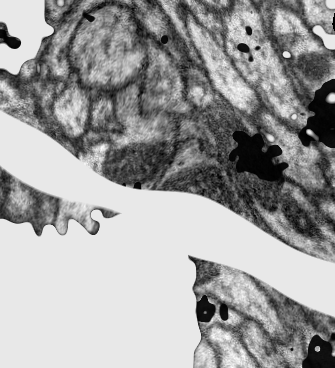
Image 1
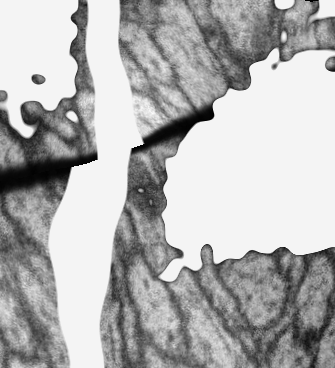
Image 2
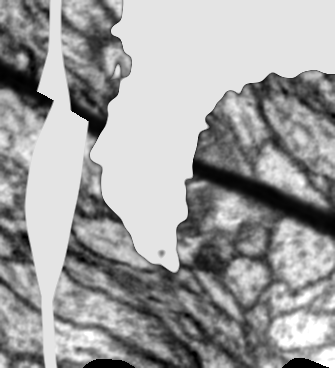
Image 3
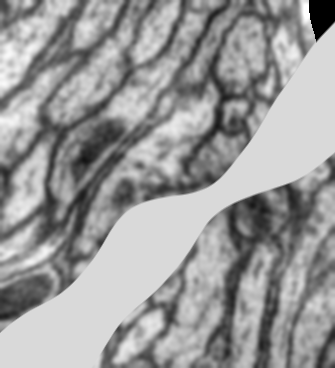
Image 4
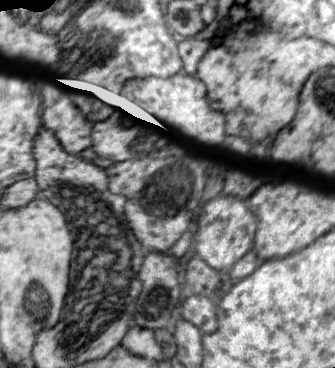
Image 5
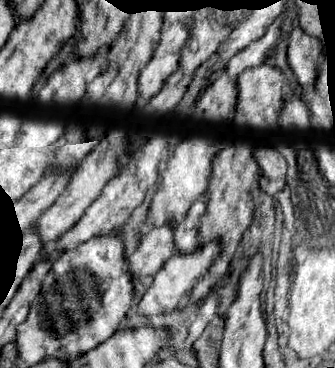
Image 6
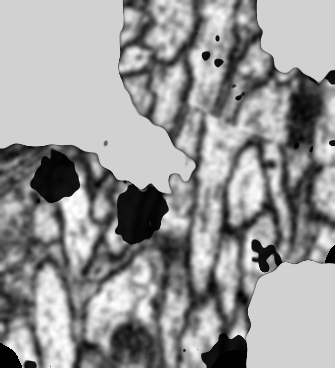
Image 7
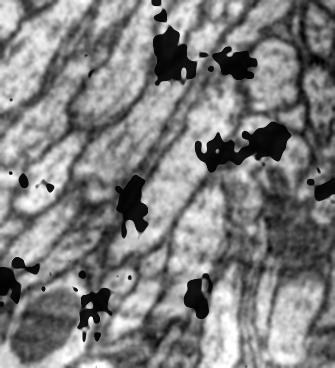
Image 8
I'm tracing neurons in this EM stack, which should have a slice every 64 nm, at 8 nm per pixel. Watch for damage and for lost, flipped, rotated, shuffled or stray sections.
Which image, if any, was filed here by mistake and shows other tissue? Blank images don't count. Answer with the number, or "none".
5

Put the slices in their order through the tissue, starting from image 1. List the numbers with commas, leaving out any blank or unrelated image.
1, 3, 2, 4, 8, 6, 7

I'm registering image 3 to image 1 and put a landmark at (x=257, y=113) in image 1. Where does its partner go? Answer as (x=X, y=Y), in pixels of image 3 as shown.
(x=250, y=128)

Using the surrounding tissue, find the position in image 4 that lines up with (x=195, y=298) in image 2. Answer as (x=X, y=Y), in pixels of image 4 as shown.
(x=184, y=49)

